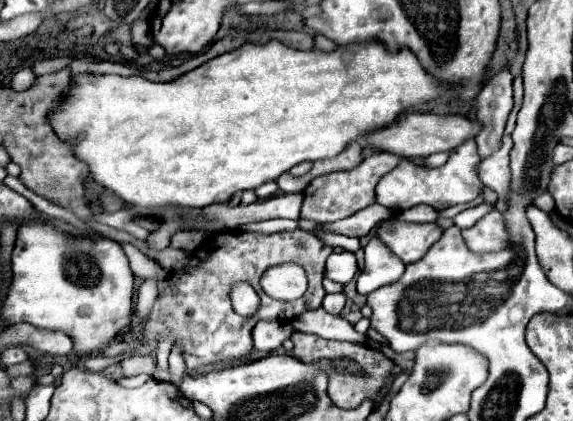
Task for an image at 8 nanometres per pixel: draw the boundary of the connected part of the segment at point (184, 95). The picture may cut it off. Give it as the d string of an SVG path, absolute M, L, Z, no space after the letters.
M267 42L267 44L243 44L239 50L221 54L219 58L213 58L211 62L205 62L203 66L171 80L171 82L151 82L141 76L117 76L117 74L77 74L71 78L71 84L63 92L63 102L59 106L53 106L49 110L47 120L53 128L53 132L69 144L71 152L77 160L85 162L89 166L89 174L93 180L103 186L105 190L111 190L117 198L121 198L125 204L145 210L163 210L169 206L183 206L183 208L205 208L209 204L221 204L227 202L235 192L243 190L255 190L267 182L277 180L283 172L291 170L299 162L315 162L323 158L337 156L351 140L361 138L365 132L375 130L379 126L391 124L397 114L407 110L409 106L429 102L443 94L443 86L439 80L431 78L421 66L415 54L411 50L399 50L399 52L387 52L385 46L379 46L379 42L365 42L355 46L339 46L333 52L321 52L321 50L307 50L299 52L289 46L283 46L281 42Z

